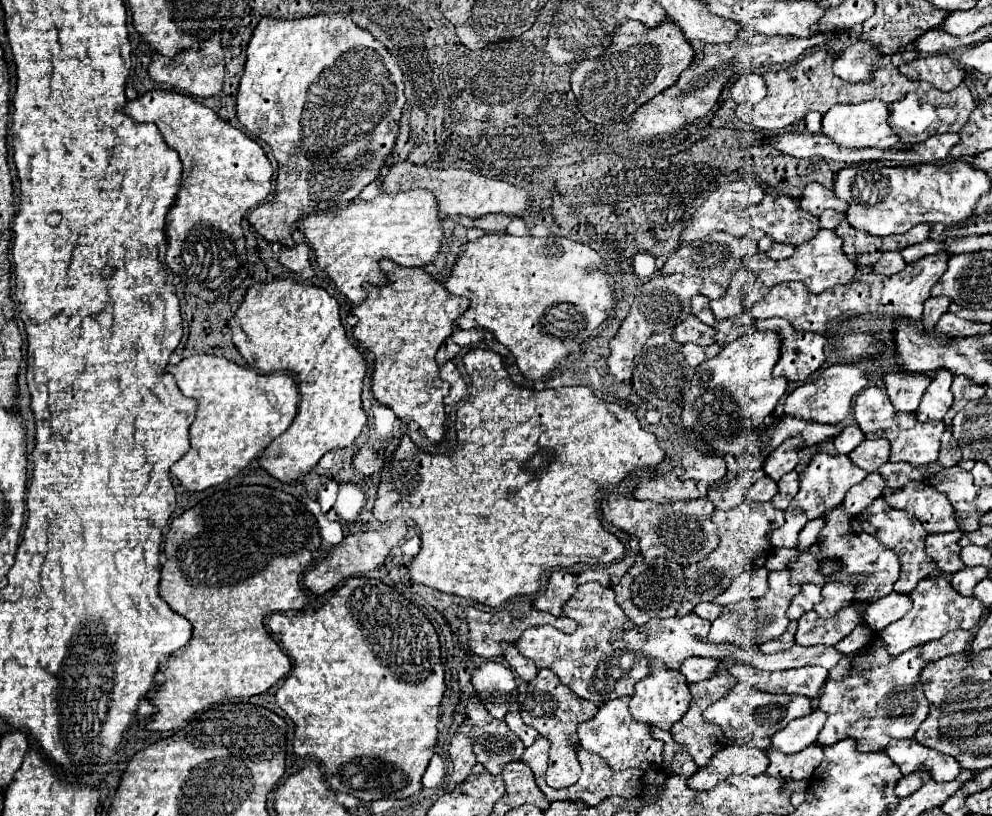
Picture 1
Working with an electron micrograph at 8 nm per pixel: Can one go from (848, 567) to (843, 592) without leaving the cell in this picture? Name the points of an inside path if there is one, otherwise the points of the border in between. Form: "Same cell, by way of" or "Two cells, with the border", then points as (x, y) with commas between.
Two cells, with the border (833, 577), (835, 579), (847, 581), (848, 577), (851, 574), (864, 575), (864, 578), (857, 582), (855, 593)

